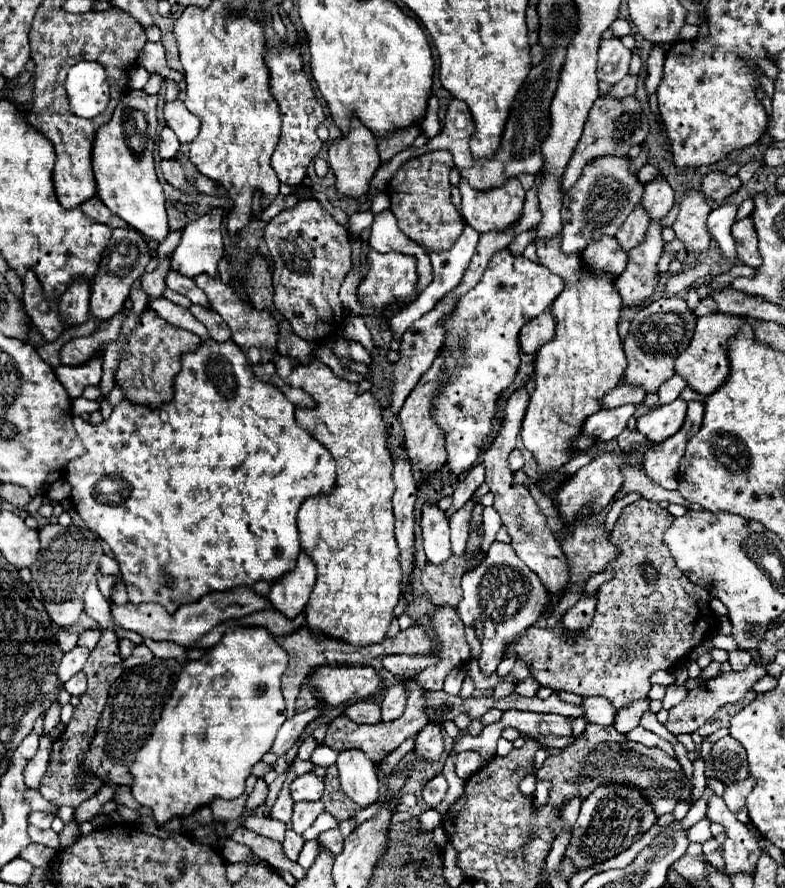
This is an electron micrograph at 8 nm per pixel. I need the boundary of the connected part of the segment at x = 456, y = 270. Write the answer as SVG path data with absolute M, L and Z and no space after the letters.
M466 225L464 233L460 235L460 239L454 243L452 249L448 249L446 253L428 253L432 259L432 267L434 267L434 281L420 293L418 301L414 301L414 305L410 305L410 309L404 309L402 313L398 313L398 317L394 317L394 329L398 329L398 333L394 333L394 339L400 339L402 331L406 331L410 327L410 323L420 319L426 311L430 311L444 297L444 293L454 289L458 285L458 281L462 281L462 275L464 275L464 271L470 265L470 259L474 255L474 247L478 243L478 237L480 237L480 233L474 233L474 229L470 229Z

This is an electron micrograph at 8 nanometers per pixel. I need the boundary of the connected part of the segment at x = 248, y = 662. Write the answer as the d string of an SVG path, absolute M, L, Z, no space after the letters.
M230 629L224 633L224 637L218 645L206 649L206 655L200 661L190 661L182 669L182 677L178 677L178 685L174 687L174 693L172 693L170 701L166 703L166 709L162 711L158 725L154 725L154 733L150 733L150 737L138 749L134 761L128 765L128 771L132 775L132 785L130 785L132 795L140 805L152 809L152 815L158 825L166 825L174 817L188 817L196 809L210 805L218 797L220 799L236 799L244 793L244 783L250 777L252 767L270 751L278 729L286 721L286 703L284 703L282 689L280 689L280 677L282 677L284 669L286 669L286 651L278 649L278 643L274 641L274 637L270 633L266 633L266 629Z

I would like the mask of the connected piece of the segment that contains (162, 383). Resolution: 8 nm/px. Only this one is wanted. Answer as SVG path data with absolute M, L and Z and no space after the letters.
M150 307L140 315L138 325L126 337L126 345L120 355L120 365L116 369L116 385L124 391L124 399L134 405L144 405L150 409L158 409L160 405L172 401L174 397L174 377L182 369L182 355L188 351L196 351L200 347L200 337L172 327L164 319L160 319Z

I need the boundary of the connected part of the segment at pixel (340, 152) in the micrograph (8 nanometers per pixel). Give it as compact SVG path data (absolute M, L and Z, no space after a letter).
M352 121L350 133L346 137L340 137L336 143L332 143L328 147L328 163L336 175L336 197L338 199L342 199L342 197L360 199L362 195L368 193L370 181L380 167L376 137L364 125L358 125L358 121Z

